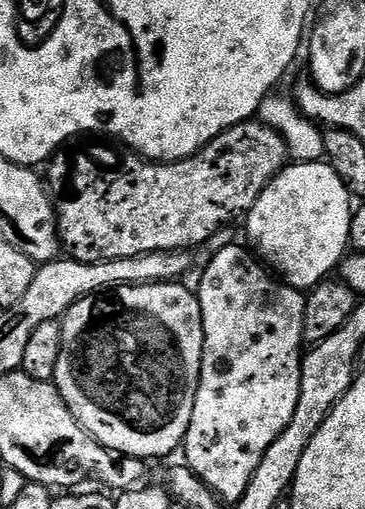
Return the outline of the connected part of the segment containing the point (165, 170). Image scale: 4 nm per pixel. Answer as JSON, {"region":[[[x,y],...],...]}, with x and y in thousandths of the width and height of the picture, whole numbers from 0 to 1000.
{"region":[[[715,240],[636,248],[534,306],[474,318],[414,318],[364,297],[323,301],[279,283],[192,289],[203,287],[173,289],[137,308],[137,340],[123,340],[121,360],[153,411],[159,470],[178,501],[233,519],[403,503],[411,495],[532,491],[540,479],[581,470],[627,432],[671,426],[740,356],[789,322],[778,271]]]}

